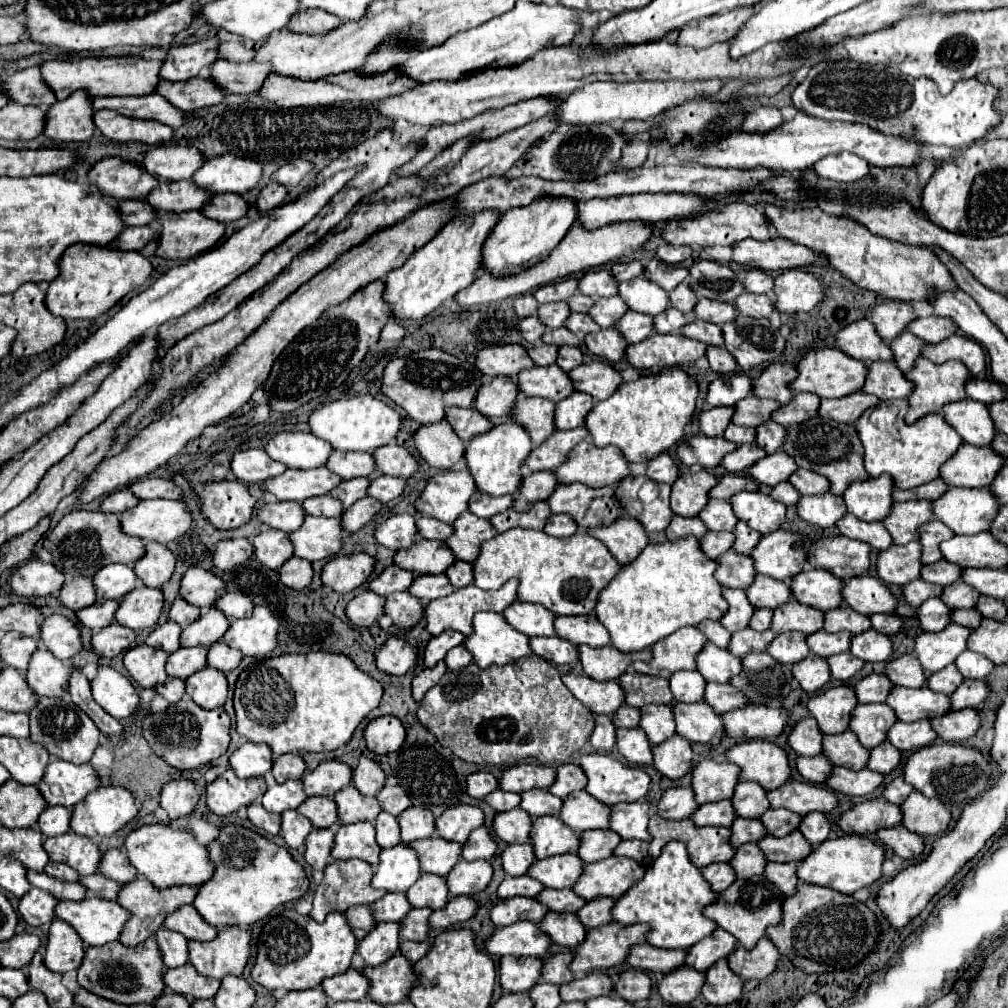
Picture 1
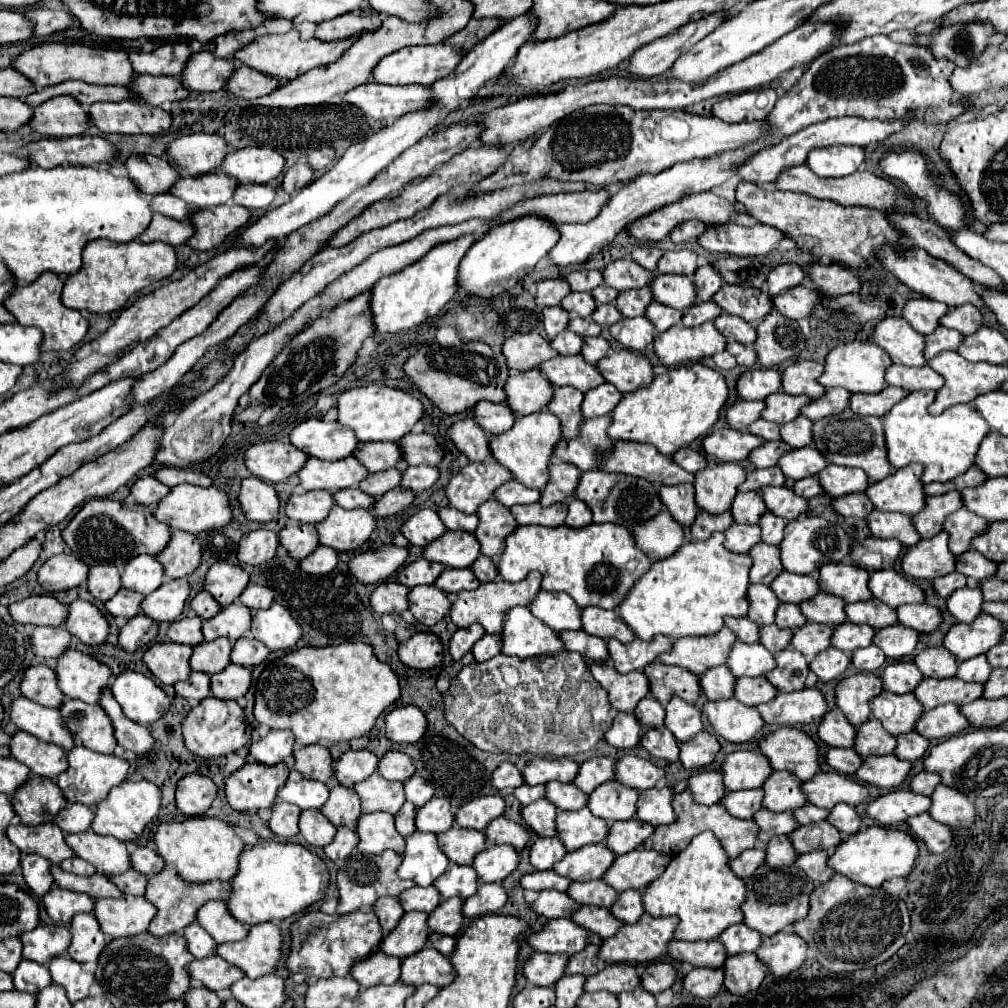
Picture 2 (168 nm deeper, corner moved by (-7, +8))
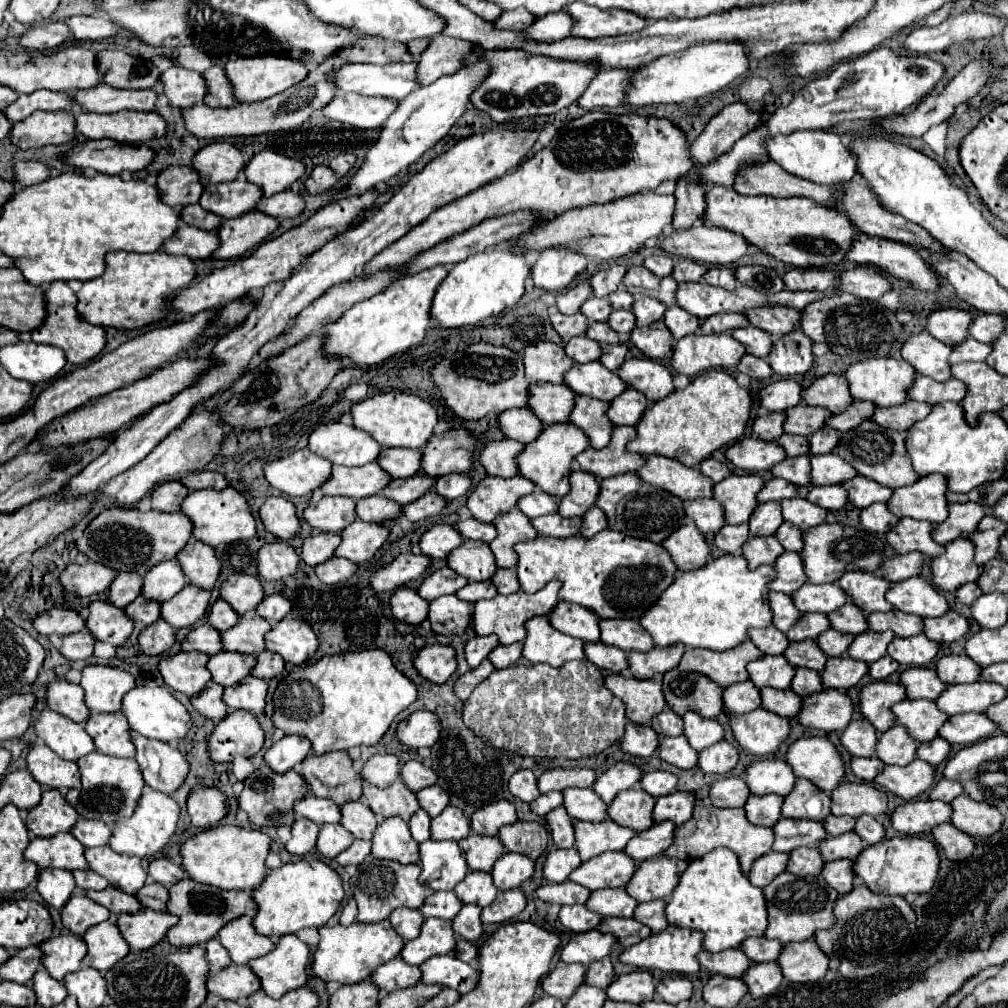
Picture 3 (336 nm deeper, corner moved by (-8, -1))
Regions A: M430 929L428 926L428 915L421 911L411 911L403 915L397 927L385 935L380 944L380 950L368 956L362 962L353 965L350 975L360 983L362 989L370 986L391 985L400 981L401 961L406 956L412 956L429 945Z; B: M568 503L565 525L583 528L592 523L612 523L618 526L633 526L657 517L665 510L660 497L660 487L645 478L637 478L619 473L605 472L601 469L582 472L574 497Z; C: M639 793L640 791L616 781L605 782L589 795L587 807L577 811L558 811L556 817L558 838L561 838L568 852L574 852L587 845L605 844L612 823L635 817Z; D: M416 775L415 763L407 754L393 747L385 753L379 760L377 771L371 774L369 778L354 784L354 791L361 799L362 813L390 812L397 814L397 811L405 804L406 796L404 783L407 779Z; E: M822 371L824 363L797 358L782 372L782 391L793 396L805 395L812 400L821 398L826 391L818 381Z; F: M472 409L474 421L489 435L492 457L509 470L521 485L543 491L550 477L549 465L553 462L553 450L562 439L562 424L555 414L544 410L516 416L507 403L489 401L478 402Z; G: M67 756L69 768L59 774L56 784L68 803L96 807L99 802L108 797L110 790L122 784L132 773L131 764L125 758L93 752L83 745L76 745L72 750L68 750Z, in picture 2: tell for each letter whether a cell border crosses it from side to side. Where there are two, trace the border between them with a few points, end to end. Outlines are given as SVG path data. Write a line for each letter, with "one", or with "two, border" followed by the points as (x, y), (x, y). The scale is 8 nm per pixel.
A: two, border (380, 949), (391, 955), (401, 959)
B: two, border (574, 497), (576, 496), (589, 508), (592, 513), (593, 522)
C: two, border (585, 807), (594, 815), (602, 817), (609, 825)
D: two, border (377, 771), (382, 777), (389, 780), (404, 782)
E: one
F: two, border (518, 416), (510, 429), (489, 436)
G: one

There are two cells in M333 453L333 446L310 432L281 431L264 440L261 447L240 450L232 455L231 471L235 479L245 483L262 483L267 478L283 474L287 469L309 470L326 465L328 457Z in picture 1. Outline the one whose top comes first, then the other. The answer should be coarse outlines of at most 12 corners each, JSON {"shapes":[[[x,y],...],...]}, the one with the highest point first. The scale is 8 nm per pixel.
{"shapes":[[[281,431],[262,444],[287,469],[326,465],[333,446],[310,432]],[[262,446],[236,452],[230,466],[245,485],[287,470]]]}

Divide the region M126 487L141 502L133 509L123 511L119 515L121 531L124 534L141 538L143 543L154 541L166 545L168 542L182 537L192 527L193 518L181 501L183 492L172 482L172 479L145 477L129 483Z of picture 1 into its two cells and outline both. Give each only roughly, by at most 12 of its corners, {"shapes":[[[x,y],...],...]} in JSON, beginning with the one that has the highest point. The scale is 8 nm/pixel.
{"shapes":[[[145,477],[126,487],[138,500],[181,499],[172,479]],[[181,499],[142,500],[121,531],[162,545],[192,527]]]}

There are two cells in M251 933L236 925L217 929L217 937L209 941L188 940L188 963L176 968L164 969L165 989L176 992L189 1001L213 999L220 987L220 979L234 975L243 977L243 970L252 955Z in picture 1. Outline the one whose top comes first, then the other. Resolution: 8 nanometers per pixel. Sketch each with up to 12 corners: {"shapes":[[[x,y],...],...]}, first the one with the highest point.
{"shapes":[[[249,929],[188,940],[188,963],[209,978],[243,977]],[[192,964],[164,969],[165,989],[189,1001],[213,999],[220,980]]]}

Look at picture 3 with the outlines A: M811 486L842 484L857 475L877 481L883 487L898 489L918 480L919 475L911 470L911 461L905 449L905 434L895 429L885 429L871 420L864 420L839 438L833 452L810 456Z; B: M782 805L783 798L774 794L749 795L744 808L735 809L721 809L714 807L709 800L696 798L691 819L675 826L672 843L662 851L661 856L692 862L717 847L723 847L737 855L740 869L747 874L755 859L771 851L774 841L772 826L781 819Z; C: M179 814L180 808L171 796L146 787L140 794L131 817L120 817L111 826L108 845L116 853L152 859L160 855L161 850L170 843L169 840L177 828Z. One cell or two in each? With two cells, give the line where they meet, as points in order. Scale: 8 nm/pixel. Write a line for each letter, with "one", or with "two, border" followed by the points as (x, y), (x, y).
A: two, border (833, 453), (848, 463), (857, 474)
B: two, border (744, 808), (745, 817), (750, 822), (771, 828)
C: one

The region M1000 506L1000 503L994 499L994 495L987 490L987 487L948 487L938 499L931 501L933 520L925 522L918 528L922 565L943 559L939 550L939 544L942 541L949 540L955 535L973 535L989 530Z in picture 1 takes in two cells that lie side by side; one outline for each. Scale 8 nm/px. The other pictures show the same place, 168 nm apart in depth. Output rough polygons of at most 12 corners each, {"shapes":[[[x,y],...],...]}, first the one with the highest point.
{"shapes":[[[948,487],[933,519],[986,532],[1000,506],[987,487]],[[936,519],[919,526],[922,565],[943,559],[939,544],[955,536]]]}

